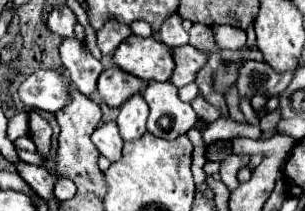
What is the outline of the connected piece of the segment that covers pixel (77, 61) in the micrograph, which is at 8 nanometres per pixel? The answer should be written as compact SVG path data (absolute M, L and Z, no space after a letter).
M76 37L62 39L60 55L62 55L62 63L72 79L72 85L86 97L92 97L96 93L96 79L102 71L100 61L94 59L92 53L86 49L86 45L82 41L78 41Z

